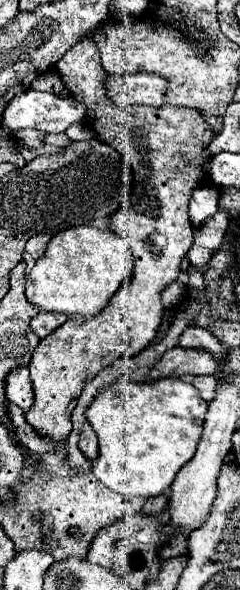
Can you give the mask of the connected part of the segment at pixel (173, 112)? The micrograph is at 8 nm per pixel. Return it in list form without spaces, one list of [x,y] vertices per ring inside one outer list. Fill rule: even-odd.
[[[83,38],[77,42],[71,50],[67,50],[59,60],[55,70],[65,78],[65,86],[71,90],[71,96],[77,102],[83,102],[87,106],[85,126],[95,130],[109,146],[119,150],[129,164],[133,166],[135,176],[135,188],[127,202],[111,216],[109,224],[111,230],[115,230],[121,238],[125,238],[131,246],[133,258],[135,258],[135,270],[127,284],[121,286],[117,296],[109,300],[109,306],[101,310],[101,314],[93,318],[81,318],[81,316],[69,316],[63,326],[59,326],[53,334],[43,338],[37,346],[37,354],[33,352],[33,358],[29,362],[31,370],[31,386],[33,386],[33,406],[25,412],[25,420],[37,430],[37,434],[43,434],[43,438],[51,438],[53,442],[65,440],[71,432],[71,414],[77,406],[79,394],[83,386],[93,380],[93,376],[107,368],[113,360],[121,356],[133,356],[139,354],[155,336],[161,326],[161,318],[165,314],[165,306],[161,302],[161,290],[169,282],[175,282],[181,272],[181,258],[187,254],[191,240],[193,240],[193,228],[187,214],[187,204],[191,198],[191,190],[203,186],[209,174],[209,154],[207,144],[215,136],[207,124],[203,122],[203,116],[197,110],[181,108],[181,106],[133,106],[133,108],[117,108],[109,98],[105,96],[105,70],[99,62],[99,50],[93,42],[93,38]]]

